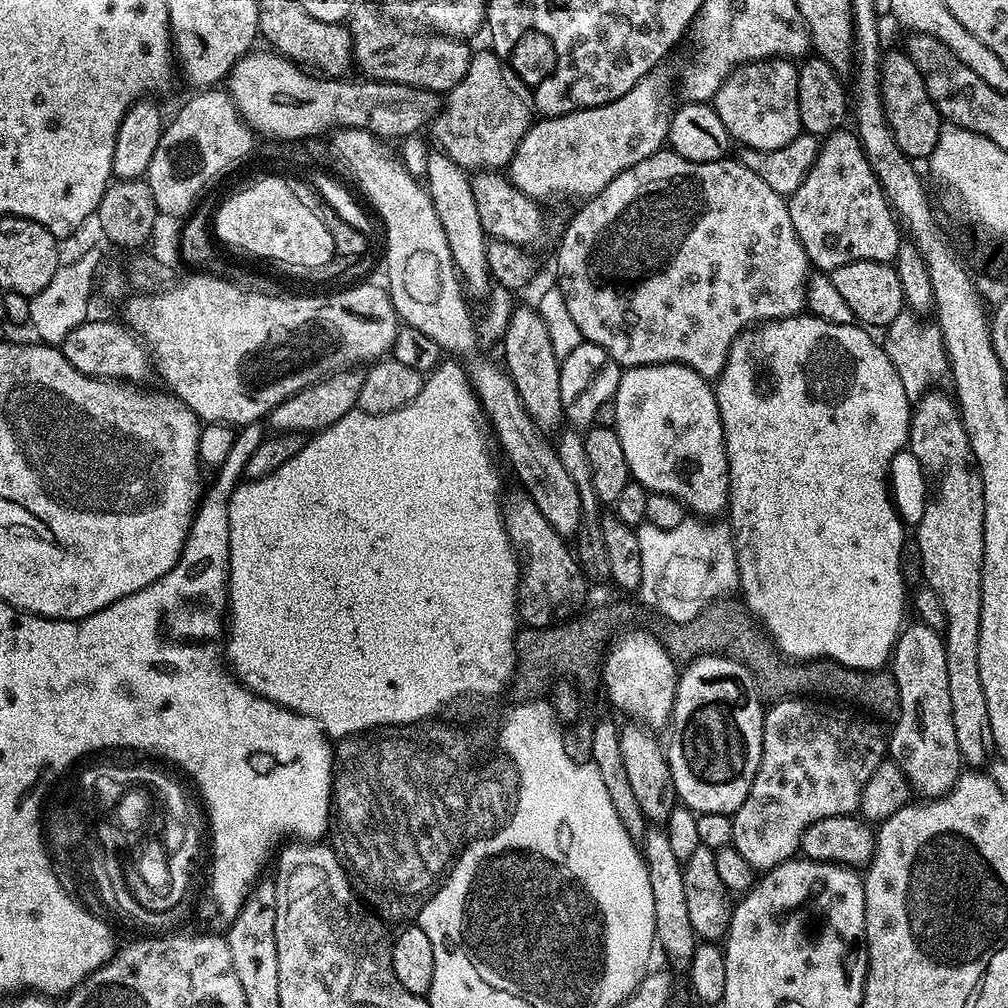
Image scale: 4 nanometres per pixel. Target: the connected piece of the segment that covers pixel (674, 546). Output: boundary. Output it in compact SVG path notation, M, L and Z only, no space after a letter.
M686 518L674 530L662 530L650 523L636 529L642 553L642 582L638 597L653 608L669 625L685 624L727 592L737 591L740 575L736 561L736 541L727 523L705 522L700 518Z

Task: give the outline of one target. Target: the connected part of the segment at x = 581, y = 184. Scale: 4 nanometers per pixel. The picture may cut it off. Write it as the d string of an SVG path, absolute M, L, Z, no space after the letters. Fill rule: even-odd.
M664 66L652 68L614 102L565 116L543 117L529 125L509 164L509 180L538 202L559 196L587 202L622 170L630 170L630 166L665 147L673 111L674 103L668 97L668 72Z

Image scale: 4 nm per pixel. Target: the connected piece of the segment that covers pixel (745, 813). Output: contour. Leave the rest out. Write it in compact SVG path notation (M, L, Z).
M812 698L777 700L765 711L760 765L754 774L754 782L750 786L750 794L746 794L746 802L742 802L742 806L738 806L738 810L731 813L730 816L733 826L731 847L736 848L738 854L742 854L742 858L746 858L748 865L757 873L763 874L767 872L769 868L773 868L782 862L793 859L793 857L800 852L800 839L802 838L802 834L814 822L818 822L822 818L850 816L859 809L860 795L866 786L866 782L870 782L870 774L874 774L874 770L878 770L878 766L886 758L886 732L885 729L883 732L874 721L867 720L866 717L859 716L856 712L859 711L853 710L848 706L837 706L832 702L817 702Z

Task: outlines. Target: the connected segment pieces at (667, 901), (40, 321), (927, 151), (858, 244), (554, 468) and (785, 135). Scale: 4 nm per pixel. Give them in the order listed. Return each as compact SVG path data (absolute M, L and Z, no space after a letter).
M660 826L649 827L645 833L642 855L646 874L650 878L650 890L654 894L654 926L659 951L664 951L665 958L673 964L671 967L677 973L678 971L680 974L687 973L690 960L694 958L698 937L694 926L690 926L690 913L686 907L686 886L682 883L684 865L670 847L667 831Z
M101 247L89 251L77 262L61 265L54 272L49 285L44 286L38 294L29 297L30 306L29 325L33 327L41 343L53 346L61 345L67 334L85 323L89 319L90 298L94 296L96 286L96 272L102 260L103 249Z
M903 50L883 53L880 61L880 93L886 110L886 122L902 154L906 154L913 162L920 162L931 156L934 146L938 146L942 117L930 94L926 94L926 82L922 82L918 66L914 66L914 62Z
M841 130L823 137L814 166L810 166L802 186L798 186L798 190L794 190L794 194L787 197L787 201L790 222L794 222L794 232L798 234L813 269L831 274L838 266L846 266L846 262L869 260L886 264L895 261L902 239L902 228L855 131Z
M476 356L472 361L467 361L468 383L479 399L487 423L496 427L500 448L520 479L519 487L528 493L534 506L542 510L542 518L554 526L558 535L575 537L582 518L582 500L578 498L578 486L574 486L574 481L570 474L566 474L562 462L558 462L555 443L537 426L534 418L526 414L526 406L522 406L522 398L518 398L518 390L507 371L497 361L496 364L484 356Z
M791 59L755 60L733 70L716 91L714 107L722 126L737 145L754 150L778 150L802 129L798 114L798 68Z

